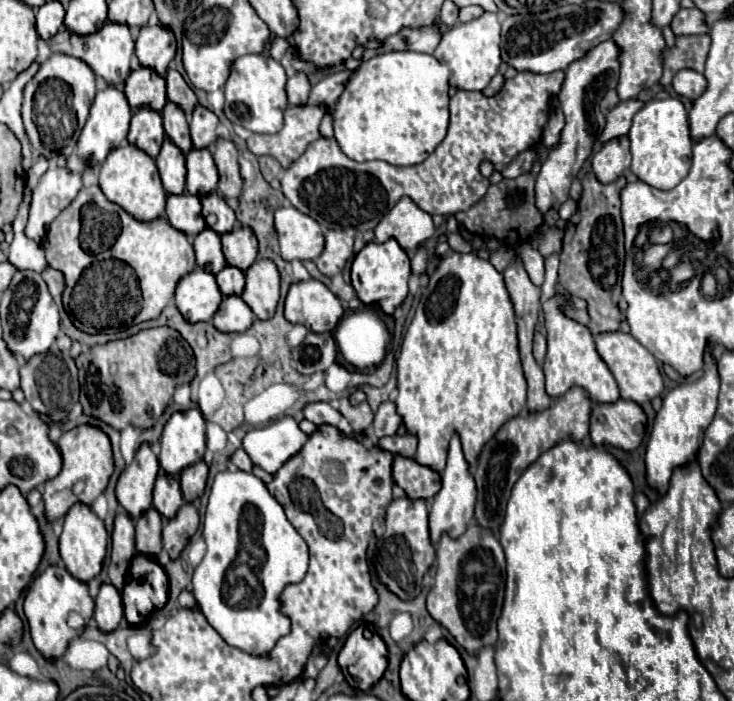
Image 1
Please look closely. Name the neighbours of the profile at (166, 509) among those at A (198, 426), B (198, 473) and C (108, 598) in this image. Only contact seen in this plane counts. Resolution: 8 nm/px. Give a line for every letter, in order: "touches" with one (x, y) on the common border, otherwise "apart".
A: touches (169, 473)
B: touches (181, 490)
C: apart

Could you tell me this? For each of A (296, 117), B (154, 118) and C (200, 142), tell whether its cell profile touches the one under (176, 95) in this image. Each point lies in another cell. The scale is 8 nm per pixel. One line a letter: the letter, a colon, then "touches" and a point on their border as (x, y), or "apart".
A: apart
B: apart
C: touches (193, 110)

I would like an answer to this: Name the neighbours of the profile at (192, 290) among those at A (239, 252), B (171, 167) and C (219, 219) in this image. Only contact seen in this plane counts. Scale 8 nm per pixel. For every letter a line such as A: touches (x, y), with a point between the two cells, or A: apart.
A: apart
B: apart
C: apart

